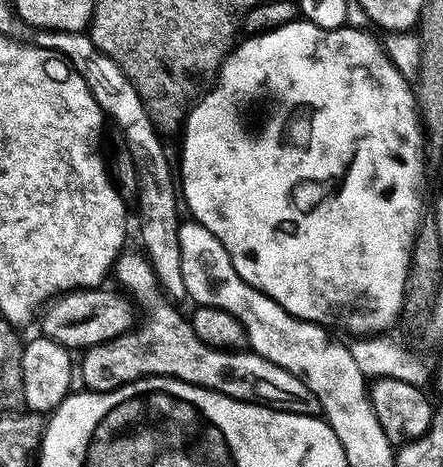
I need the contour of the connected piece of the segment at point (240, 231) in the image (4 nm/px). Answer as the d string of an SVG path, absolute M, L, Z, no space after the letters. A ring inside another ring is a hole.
M294 21L284 23L281 27L275 27L272 31L250 34L248 36L250 39L245 39L242 43L240 40L226 55L225 62L222 63L221 70L218 71L213 86L208 88L201 98L193 104L192 109L189 110L189 116L185 118L183 128L185 140L181 143L181 171L179 167L179 195L184 206L185 203L189 206L189 211L193 214L190 216L196 222L204 225L211 233L215 233L215 237L223 245L223 249L227 249L227 253L231 257L231 265L235 265L235 273L239 273L239 277L243 277L243 281L247 281L247 285L259 289L267 297L271 297L276 303L283 305L287 309L287 313L291 313L295 317L306 319L312 323L320 323L326 329L336 329L338 332L350 331L350 336L353 337L364 337L388 332L390 330L388 327L396 319L398 322L405 310L405 286L407 285L407 273L411 265L411 249L417 231L423 224L423 218L421 218L421 186L425 183L427 168L424 157L425 136L422 130L421 118L417 114L416 99L413 96L414 88L409 81L404 79L403 75L399 73L399 69L389 59L382 40L380 38L376 39L373 35L368 35L365 31L360 31L357 27L360 26L346 25L339 29L319 29L319 25L314 23Z

